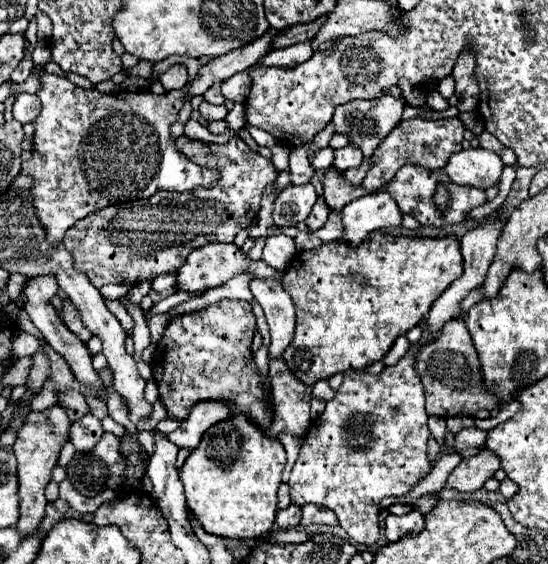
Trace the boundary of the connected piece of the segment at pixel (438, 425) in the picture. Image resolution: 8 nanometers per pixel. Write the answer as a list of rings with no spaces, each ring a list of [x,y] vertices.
[[[429,416],[429,430],[431,430],[431,434],[437,438],[437,442],[443,444],[443,436],[445,436],[445,432],[447,432],[447,428],[445,428],[445,418]]]

